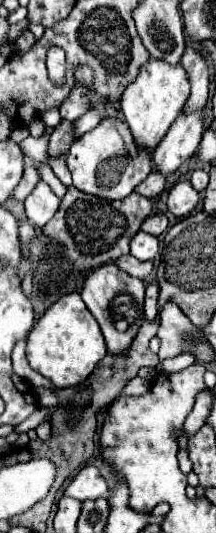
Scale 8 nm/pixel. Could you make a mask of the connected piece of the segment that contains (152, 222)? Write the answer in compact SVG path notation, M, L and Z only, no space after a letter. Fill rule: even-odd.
M156 213L156 215L150 215L144 223L142 223L142 231L146 233L152 233L152 235L160 235L168 229L168 217L164 213Z

